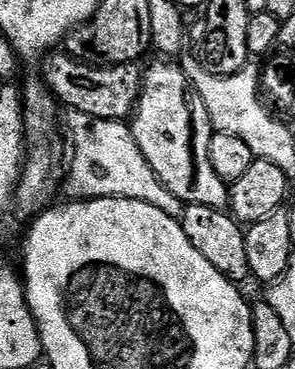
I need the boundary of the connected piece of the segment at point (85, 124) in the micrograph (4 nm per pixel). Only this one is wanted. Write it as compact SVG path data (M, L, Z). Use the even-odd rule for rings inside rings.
M77 111L69 114L66 131L72 134L70 139L70 166L66 171L66 187L69 196L80 201L90 199L137 199L143 203L162 209L171 219L183 220L185 203L150 169L138 141L134 141L132 128L119 119L95 119ZM72 163L72 168L71 167ZM69 170L69 171L68 171Z

